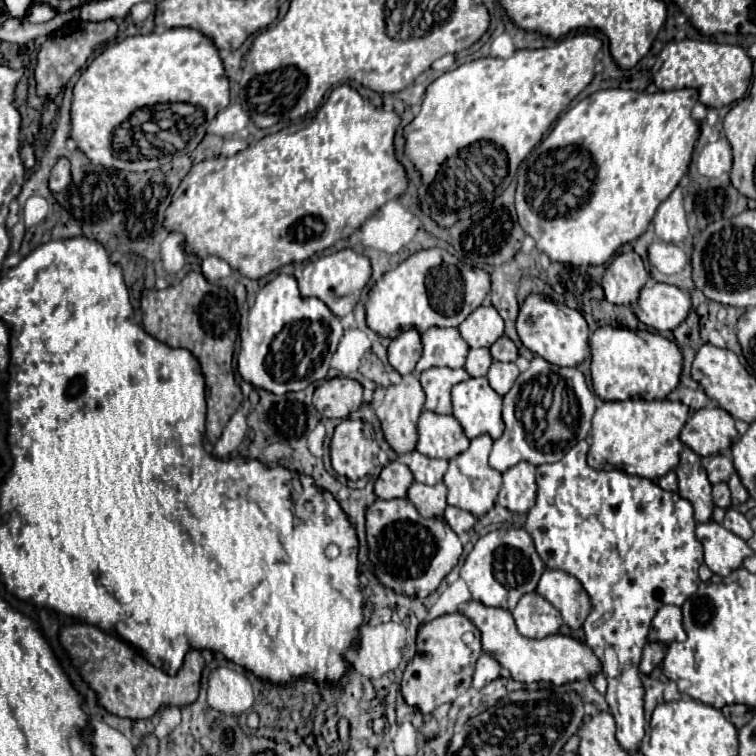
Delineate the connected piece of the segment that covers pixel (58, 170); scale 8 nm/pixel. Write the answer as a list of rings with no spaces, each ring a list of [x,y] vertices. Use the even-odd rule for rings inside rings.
[[[60,158],[56,162],[56,166],[52,168],[52,176],[50,176],[50,190],[52,192],[60,192],[70,184],[70,164],[66,158]]]

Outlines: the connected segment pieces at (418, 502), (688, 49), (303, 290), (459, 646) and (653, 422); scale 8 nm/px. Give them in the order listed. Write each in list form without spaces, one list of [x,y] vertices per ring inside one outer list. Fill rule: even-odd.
[[[414,482],[408,488],[408,500],[416,506],[416,510],[424,516],[424,518],[434,518],[434,516],[442,516],[446,510],[446,486],[434,484],[434,486],[426,486],[420,482]]]
[[[686,38],[682,42],[668,42],[658,54],[650,74],[658,90],[694,88],[698,90],[698,100],[704,106],[722,108],[740,100],[746,94],[752,78],[752,60],[740,46]]]
[[[346,248],[346,250],[334,252],[334,254],[322,256],[322,258],[314,260],[314,262],[308,262],[304,266],[304,270],[302,270],[298,286],[300,286],[300,294],[302,296],[320,298],[332,310],[334,316],[344,318],[358,304],[362,288],[368,284],[371,274],[370,260],[364,254],[360,254],[360,252],[352,250],[352,248]]]
[[[458,612],[438,616],[426,622],[418,630],[416,654],[406,664],[406,670],[400,682],[400,690],[408,706],[418,708],[422,714],[428,714],[440,704],[454,702],[460,694],[464,694],[472,686],[474,664],[482,648],[480,648],[480,636],[476,636],[472,644],[464,644],[460,640],[464,632],[476,632],[476,626],[464,614],[458,614]]]
[[[672,400],[602,402],[592,418],[592,446],[588,452],[588,466],[596,470],[618,468],[650,480],[660,478],[678,466],[682,452],[680,430],[688,416],[690,408]]]

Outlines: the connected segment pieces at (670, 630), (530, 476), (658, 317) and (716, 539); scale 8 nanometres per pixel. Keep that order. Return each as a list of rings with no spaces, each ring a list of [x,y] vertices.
[[[662,606],[652,620],[648,642],[684,642],[686,632],[682,628],[682,610],[678,606]]]
[[[520,462],[518,466],[512,466],[510,470],[506,470],[502,474],[504,484],[502,490],[498,494],[498,504],[518,512],[518,514],[526,514],[534,502],[536,502],[536,468],[530,466],[530,462]]]
[[[650,280],[640,292],[634,312],[646,326],[664,332],[680,326],[688,318],[690,308],[690,292],[672,284],[660,284]]]
[[[718,522],[698,524],[696,536],[704,546],[704,562],[718,576],[728,576],[738,570],[748,556],[752,556],[750,546]]]

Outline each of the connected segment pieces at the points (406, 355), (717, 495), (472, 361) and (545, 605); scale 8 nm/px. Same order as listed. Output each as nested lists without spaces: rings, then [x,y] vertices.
[[[416,330],[402,332],[388,346],[388,360],[392,368],[398,370],[402,376],[414,372],[414,366],[420,360],[420,356],[422,356],[422,342]]]
[[[726,482],[714,484],[712,496],[714,496],[714,504],[716,506],[720,506],[720,508],[728,508],[730,506],[730,490],[728,490],[728,484]]]
[[[478,348],[478,350],[470,350],[468,358],[466,358],[466,372],[470,376],[486,376],[488,368],[492,364],[492,356],[488,348]]]
[[[536,592],[524,594],[518,606],[512,610],[512,616],[516,620],[518,632],[526,638],[546,638],[556,634],[562,626],[558,610]]]

